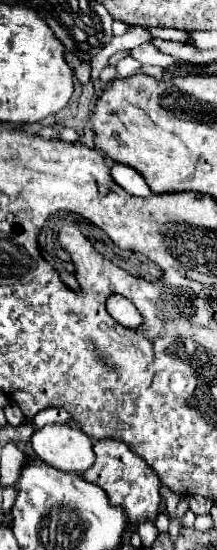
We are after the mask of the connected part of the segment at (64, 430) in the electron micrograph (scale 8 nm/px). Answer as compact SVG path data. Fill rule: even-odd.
M46 425L34 431L32 449L38 459L62 471L82 475L94 465L94 441L72 425Z

